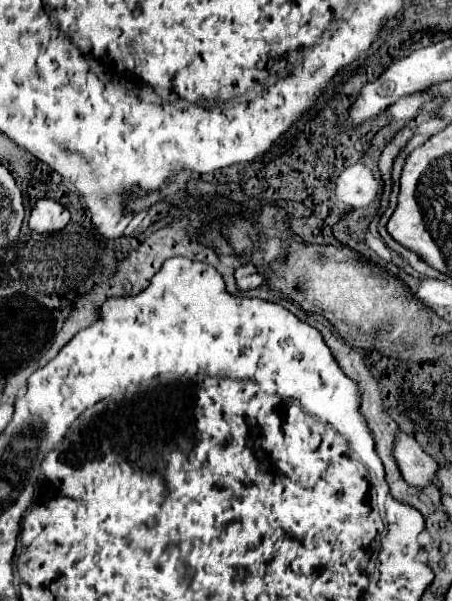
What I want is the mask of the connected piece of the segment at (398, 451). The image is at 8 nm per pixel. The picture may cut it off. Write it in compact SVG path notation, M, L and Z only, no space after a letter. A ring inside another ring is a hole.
M396 432L392 456L402 472L402 478L412 486L426 486L436 474L436 460L430 458L420 444L404 432Z

